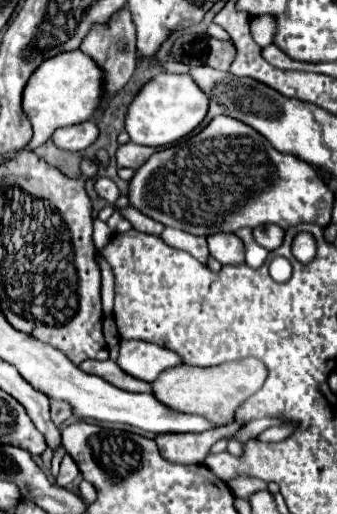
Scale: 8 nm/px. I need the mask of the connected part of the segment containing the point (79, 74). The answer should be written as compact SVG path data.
M81 51L61 53L57 57L51 57L49 61L43 61L41 69L37 69L37 73L33 73L33 77L29 79L29 85L25 85L21 103L23 113L31 119L35 133L26 149L34 151L59 127L91 119L101 103L101 79L103 79L101 69L95 65L93 59L89 59Z

